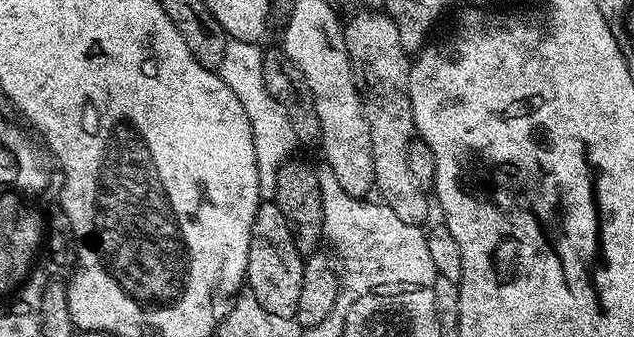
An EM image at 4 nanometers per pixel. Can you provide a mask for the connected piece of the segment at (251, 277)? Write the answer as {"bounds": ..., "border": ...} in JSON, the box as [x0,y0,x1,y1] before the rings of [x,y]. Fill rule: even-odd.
{"bounds":[245,202,304,319],"border":[[[274,202],[260,203],[253,218],[245,284],[257,302],[269,310],[269,314],[277,314],[277,318],[295,319],[297,301],[301,295],[304,259],[293,242],[291,227],[282,210]]]}

